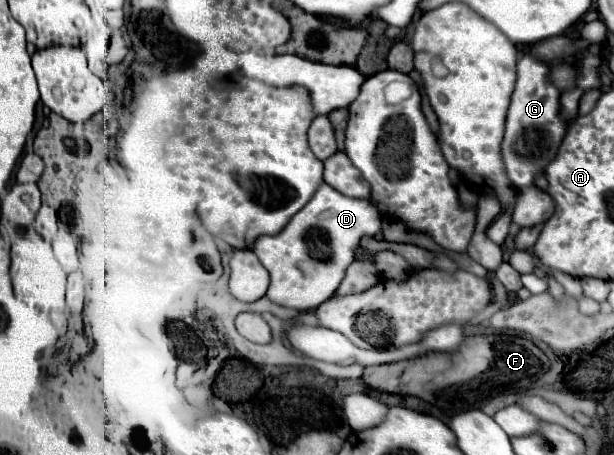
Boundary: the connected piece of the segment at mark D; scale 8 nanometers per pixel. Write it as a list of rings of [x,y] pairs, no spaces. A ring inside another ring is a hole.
[[[323,183],[311,197],[311,201],[289,221],[289,225],[279,235],[263,235],[253,245],[253,253],[259,257],[261,265],[271,275],[267,297],[277,305],[291,307],[297,311],[315,309],[319,303],[323,303],[337,291],[345,269],[353,263],[353,249],[359,245],[361,237],[375,237],[377,233],[381,233],[381,219],[383,217],[379,209],[371,201],[345,197],[327,183]],[[301,261],[309,265],[305,273],[299,269]]]

